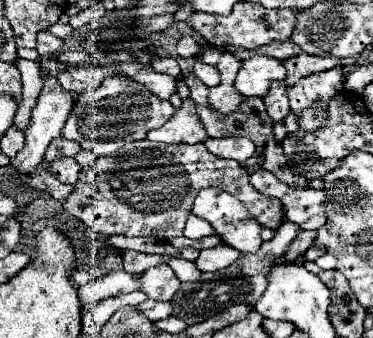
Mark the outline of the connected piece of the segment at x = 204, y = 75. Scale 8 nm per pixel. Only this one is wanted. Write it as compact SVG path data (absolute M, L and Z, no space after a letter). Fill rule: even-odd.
M197 60L195 66L193 66L193 74L195 74L205 86L209 86L209 88L221 84L221 74L219 74L219 70L213 68L213 66L205 66L205 64L201 64L199 60Z

